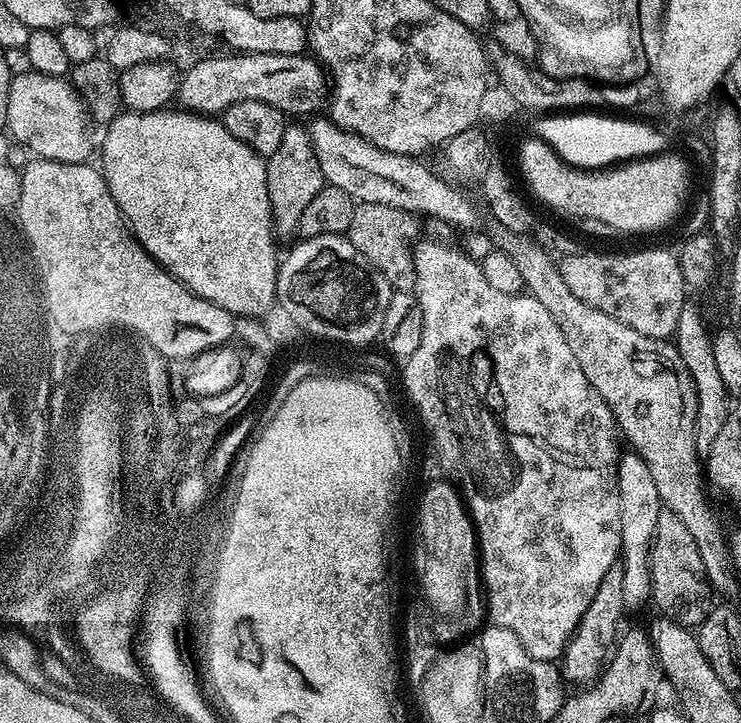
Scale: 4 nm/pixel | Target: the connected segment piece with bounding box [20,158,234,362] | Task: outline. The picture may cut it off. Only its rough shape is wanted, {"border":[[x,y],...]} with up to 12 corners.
{"border":[[91,163],[22,169],[28,228],[52,204],[50,308],[132,324],[179,362],[231,312],[141,244]]}

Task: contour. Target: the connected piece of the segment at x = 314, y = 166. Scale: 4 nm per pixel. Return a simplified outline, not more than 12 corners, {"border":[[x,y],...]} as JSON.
{"border":[[303,127],[267,157],[277,237],[296,236],[326,183]]}

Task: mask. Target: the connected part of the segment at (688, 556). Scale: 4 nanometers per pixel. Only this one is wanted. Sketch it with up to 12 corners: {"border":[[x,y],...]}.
{"border":[[678,514],[652,539],[652,599],[695,630],[714,607],[702,554]]}

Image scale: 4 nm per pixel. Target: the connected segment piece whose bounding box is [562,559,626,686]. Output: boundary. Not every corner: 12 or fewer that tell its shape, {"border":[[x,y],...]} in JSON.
{"border":[[623,559],[602,577],[564,649],[565,681],[587,685],[621,631]]}

